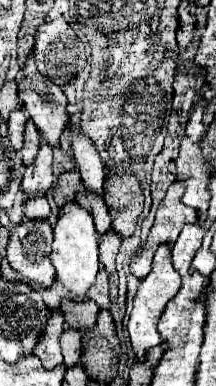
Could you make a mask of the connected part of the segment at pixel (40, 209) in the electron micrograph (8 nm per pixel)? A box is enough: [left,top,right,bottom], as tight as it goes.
[24,196,50,220]

